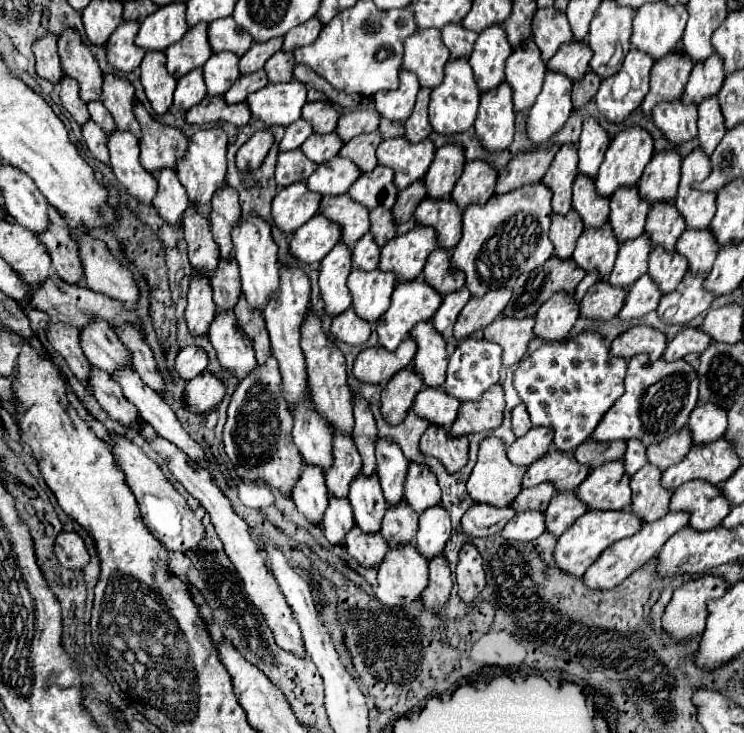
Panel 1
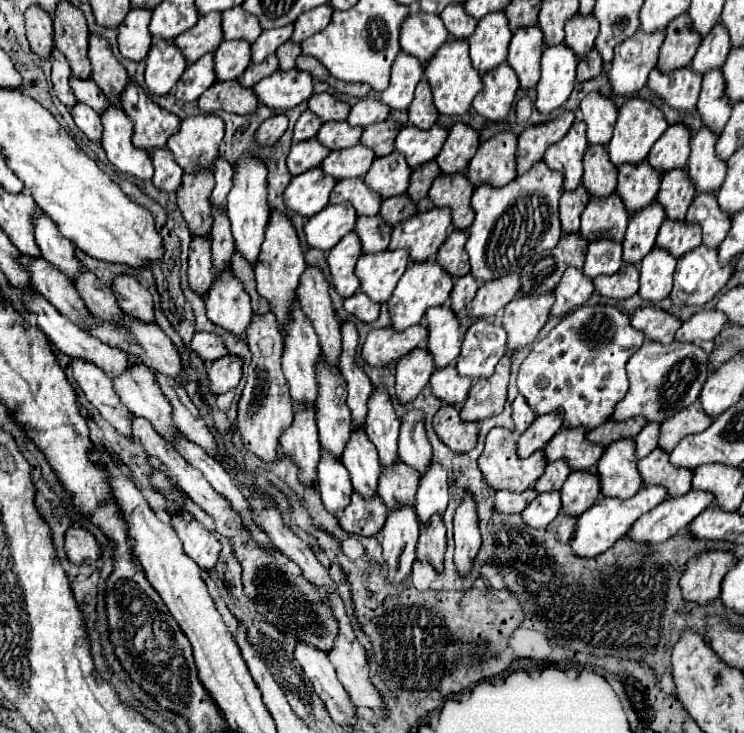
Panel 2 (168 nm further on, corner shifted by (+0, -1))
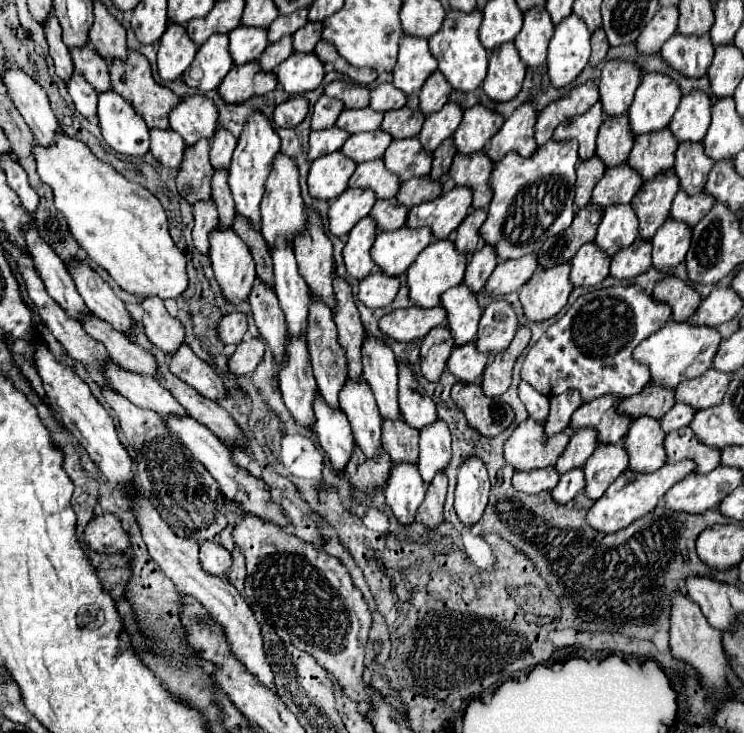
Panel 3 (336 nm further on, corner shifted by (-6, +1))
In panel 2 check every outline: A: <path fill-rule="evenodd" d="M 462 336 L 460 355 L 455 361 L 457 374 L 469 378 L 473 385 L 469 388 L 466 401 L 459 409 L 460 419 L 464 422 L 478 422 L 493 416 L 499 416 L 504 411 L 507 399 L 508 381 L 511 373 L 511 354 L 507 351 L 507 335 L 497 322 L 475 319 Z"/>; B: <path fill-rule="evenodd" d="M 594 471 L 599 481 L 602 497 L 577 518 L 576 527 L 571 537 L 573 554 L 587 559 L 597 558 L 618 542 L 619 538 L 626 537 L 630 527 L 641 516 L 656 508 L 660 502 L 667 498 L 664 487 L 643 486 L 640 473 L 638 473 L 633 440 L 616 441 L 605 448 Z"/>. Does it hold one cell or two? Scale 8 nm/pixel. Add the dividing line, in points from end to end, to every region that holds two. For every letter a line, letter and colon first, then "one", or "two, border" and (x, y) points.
A: two, border (507, 354), (495, 365), (491, 376), (480, 378), (474, 382)
B: two, border (643, 487), (634, 495), (625, 499), (602, 496)

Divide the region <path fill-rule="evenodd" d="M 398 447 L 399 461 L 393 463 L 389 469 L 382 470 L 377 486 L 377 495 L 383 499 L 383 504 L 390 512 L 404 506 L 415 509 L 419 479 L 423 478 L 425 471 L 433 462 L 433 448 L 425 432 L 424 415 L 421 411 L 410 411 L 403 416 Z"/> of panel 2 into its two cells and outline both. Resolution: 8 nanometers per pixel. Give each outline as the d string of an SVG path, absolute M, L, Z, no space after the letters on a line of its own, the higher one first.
M410 411L403 416L398 447L399 461L407 463L422 479L433 462L433 448L425 432L421 411Z
M397 461L389 469L383 469L380 475L377 495L383 499L383 504L388 511L409 506L415 509L419 474L407 463Z

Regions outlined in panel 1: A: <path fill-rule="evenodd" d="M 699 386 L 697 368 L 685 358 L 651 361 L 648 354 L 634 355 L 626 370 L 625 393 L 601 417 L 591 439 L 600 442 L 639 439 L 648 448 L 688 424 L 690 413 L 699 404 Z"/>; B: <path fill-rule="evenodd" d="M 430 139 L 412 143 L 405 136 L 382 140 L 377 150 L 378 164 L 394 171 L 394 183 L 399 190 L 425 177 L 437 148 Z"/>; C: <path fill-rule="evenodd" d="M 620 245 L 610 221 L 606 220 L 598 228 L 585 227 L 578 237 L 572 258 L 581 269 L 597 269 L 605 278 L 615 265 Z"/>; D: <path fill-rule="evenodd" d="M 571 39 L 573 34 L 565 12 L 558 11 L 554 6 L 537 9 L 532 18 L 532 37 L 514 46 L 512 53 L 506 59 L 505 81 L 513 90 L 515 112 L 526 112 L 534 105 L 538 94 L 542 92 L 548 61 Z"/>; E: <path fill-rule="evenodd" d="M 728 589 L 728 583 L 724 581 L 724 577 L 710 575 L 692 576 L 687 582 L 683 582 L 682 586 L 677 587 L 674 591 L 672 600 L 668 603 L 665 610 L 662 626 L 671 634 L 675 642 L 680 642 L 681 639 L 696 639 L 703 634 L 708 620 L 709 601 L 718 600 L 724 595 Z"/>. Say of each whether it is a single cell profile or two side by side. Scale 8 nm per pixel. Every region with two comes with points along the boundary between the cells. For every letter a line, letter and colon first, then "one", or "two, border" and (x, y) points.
A: one
B: one
C: one
D: two, border (533, 37), (533, 41), (540, 51), (541, 59), (546, 64)
E: one

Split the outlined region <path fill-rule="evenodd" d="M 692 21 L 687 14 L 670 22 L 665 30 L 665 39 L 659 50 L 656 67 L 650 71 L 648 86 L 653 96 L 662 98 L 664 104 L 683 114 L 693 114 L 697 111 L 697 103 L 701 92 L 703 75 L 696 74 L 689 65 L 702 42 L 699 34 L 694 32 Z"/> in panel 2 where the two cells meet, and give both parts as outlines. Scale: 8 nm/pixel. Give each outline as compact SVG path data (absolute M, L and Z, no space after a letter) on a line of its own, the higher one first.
M682 14L682 17L672 20L665 30L665 39L656 64L662 74L685 68L692 63L703 39L694 32L691 24L689 16Z
M686 66L673 72L662 74L657 67L649 74L648 86L653 96L662 98L664 104L683 114L697 111L703 75L696 74Z

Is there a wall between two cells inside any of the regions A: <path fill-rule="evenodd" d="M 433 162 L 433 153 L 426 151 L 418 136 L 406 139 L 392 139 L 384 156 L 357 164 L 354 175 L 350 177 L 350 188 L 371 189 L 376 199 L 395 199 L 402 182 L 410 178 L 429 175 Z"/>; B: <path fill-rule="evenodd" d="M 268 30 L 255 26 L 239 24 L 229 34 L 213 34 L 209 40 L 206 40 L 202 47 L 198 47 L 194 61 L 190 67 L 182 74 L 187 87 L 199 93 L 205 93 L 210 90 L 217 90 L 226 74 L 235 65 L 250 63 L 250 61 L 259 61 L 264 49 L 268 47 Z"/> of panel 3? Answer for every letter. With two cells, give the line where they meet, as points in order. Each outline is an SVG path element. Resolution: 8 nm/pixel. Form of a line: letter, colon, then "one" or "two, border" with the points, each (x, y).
A: two, border (383, 157), (384, 164), (401, 182)
B: two, border (229, 34), (228, 48), (234, 65)

